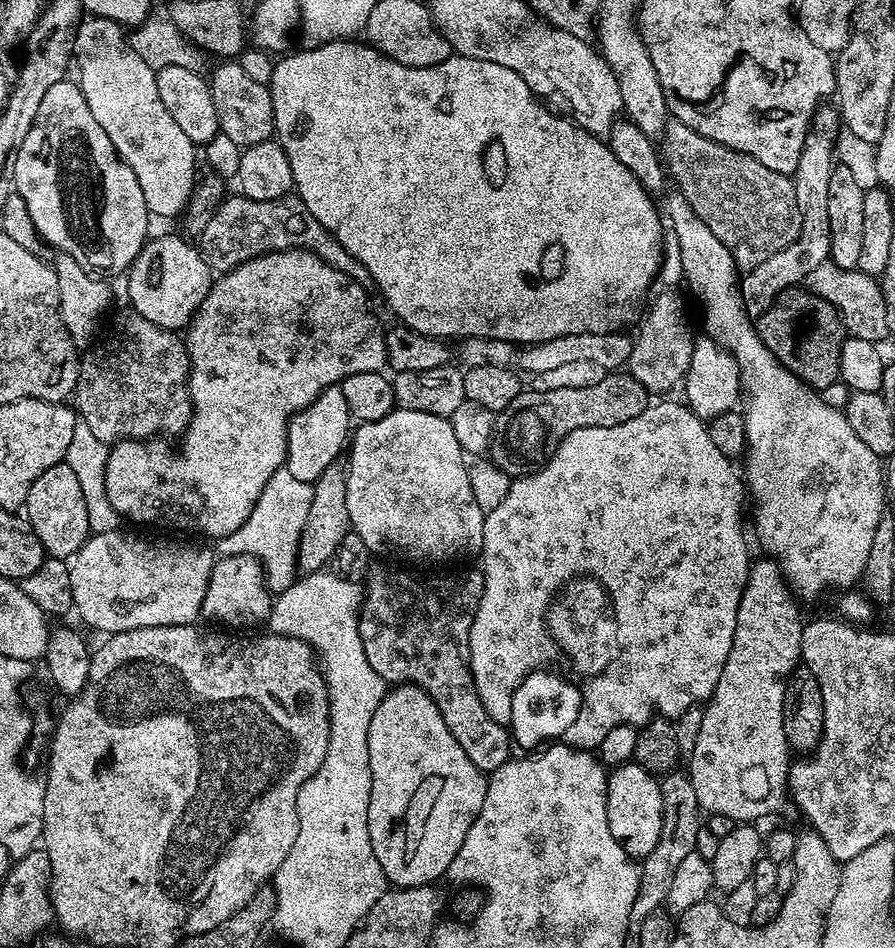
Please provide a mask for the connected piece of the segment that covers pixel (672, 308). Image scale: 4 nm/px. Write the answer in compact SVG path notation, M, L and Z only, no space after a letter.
M662 296L661 299L651 303L651 310L643 317L643 324L639 334L636 334L627 362L629 375L642 384L650 394L666 394L677 383L685 379L692 360L693 346L696 332L693 332L688 322L688 312L684 305L678 304L675 299Z

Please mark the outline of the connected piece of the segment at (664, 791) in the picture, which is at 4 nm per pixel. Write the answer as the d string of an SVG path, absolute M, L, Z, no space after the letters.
M673 770L659 781L660 793L662 794L663 826L662 834L650 854L643 857L640 864L640 884L639 892L635 896L634 906L631 907L630 922L633 925L644 923L649 916L668 897L671 879L674 876L679 863L686 856L697 849L696 842L698 834L702 832L702 818L700 822L701 806L697 800L697 794L694 791L693 782L682 770Z

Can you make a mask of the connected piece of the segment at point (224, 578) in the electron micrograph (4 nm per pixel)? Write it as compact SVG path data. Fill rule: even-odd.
M222 556L215 561L207 586L201 617L208 622L242 630L271 617L273 597L265 580L265 569L254 556Z

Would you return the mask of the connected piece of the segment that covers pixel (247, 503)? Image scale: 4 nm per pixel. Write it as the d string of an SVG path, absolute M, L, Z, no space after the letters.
M293 246L286 248L282 252L267 252L265 256L259 256L253 260L239 264L237 268L232 269L231 272L223 273L213 283L212 288L208 292L208 296L202 302L200 309L196 311L196 315L192 318L192 323L186 329L186 343L188 345L188 357L192 363L192 368L188 371L188 389L190 390L190 398L192 399L192 421L188 423L188 431L183 433L182 441L184 440L184 456L180 452L175 452L171 448L169 441L164 438L152 438L149 440L120 440L117 444L111 445L108 453L108 461L106 462L106 494L110 498L110 506L114 506L117 517L128 520L133 520L136 524L157 524L160 528L181 528L184 532L197 532L200 536L214 536L214 538L221 538L238 530L243 526L243 523L250 518L251 511L254 510L255 504L258 502L259 495L262 494L263 488L266 486L271 476L276 471L285 467L288 459L288 424L292 417L296 416L304 408L308 408L313 402L320 397L320 393L324 392L330 387L339 385L341 382L347 382L354 376L363 376L365 374L380 374L385 371L388 363L388 337L385 329L380 329L380 320L374 313L368 309L368 300L364 297L364 292L360 288L344 288L344 276L332 264L327 264L320 256L315 256L312 252L307 252L307 247Z

